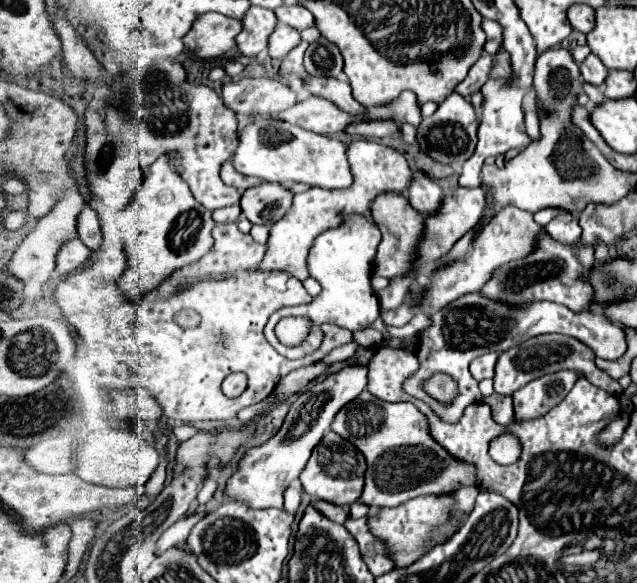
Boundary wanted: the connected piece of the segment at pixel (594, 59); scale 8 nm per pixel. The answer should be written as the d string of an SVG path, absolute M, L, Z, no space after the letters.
M590 54L590 56L584 60L584 64L580 66L580 70L582 70L584 80L586 80L588 84L592 84L592 86L602 86L604 80L606 80L606 76L608 76L608 70L604 68L604 64L600 64L598 56L594 56L594 54Z

